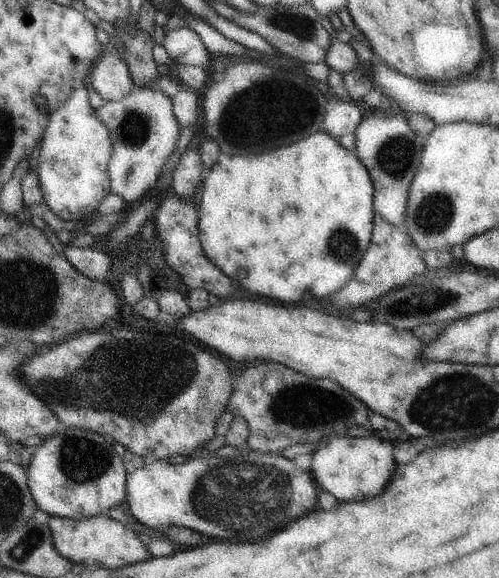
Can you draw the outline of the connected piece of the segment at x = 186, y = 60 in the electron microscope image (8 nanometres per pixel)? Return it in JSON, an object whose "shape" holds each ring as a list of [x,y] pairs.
{"shape":[[[185,24],[177,30],[165,33],[165,43],[162,46],[173,60],[173,65],[202,67],[206,71],[211,63],[211,55],[203,46],[201,37]]]}

